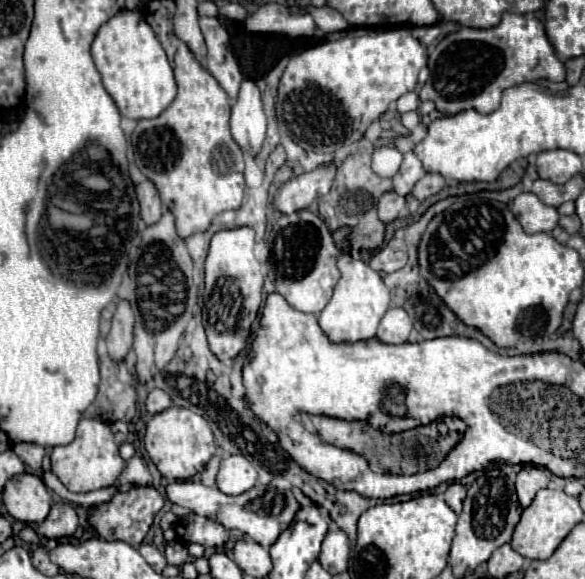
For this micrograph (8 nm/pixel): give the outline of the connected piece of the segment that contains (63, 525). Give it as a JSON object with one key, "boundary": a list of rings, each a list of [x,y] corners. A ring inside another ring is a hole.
{"boundary":[[[53,504],[49,516],[39,524],[39,534],[45,538],[69,538],[79,526],[77,512],[69,504]]]}

